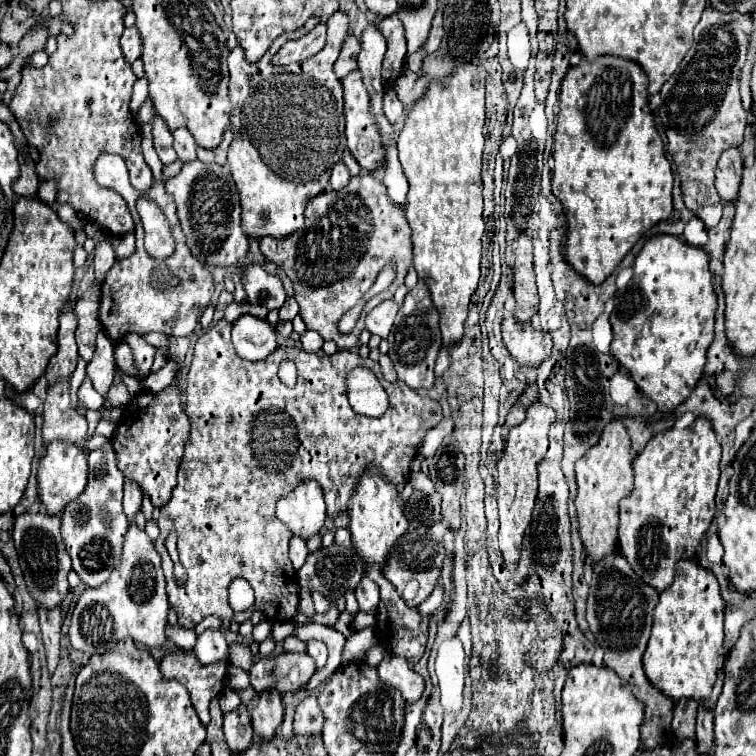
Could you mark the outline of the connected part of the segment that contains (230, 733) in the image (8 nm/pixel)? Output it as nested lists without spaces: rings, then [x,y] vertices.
[[[237,710],[225,714],[223,730],[225,730],[227,744],[229,744],[229,748],[235,754],[241,754],[243,750],[247,750],[247,746],[253,740],[253,730],[251,730],[249,714],[239,714]]]

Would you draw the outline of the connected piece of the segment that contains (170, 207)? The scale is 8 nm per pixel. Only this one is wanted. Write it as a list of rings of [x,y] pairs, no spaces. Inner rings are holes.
[[[159,178],[159,180],[153,180],[153,188],[149,188],[147,196],[149,196],[151,200],[155,200],[155,202],[161,206],[163,212],[177,212],[175,200],[173,200],[173,196],[165,190],[165,184],[163,184],[161,178]]]

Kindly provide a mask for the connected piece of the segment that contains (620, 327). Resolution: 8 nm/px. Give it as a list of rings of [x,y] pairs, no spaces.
[[[653,236],[645,242],[633,264],[633,278],[625,292],[615,300],[615,308],[609,316],[613,328],[611,356],[621,368],[629,372],[637,388],[657,404],[659,412],[671,412],[689,398],[697,382],[703,376],[707,362],[707,348],[713,342],[717,296],[713,290],[713,274],[709,272],[709,256],[701,248],[687,246],[675,236]]]

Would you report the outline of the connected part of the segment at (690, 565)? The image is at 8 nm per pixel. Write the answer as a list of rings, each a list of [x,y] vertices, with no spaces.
[[[679,560],[677,574],[673,584],[659,594],[659,604],[653,610],[653,630],[643,654],[643,668],[649,682],[663,692],[667,698],[677,704],[679,700],[707,700],[713,684],[717,680],[719,670],[719,650],[723,648],[723,614],[725,614],[725,600],[719,594],[719,584],[713,572],[703,568],[695,560]]]

